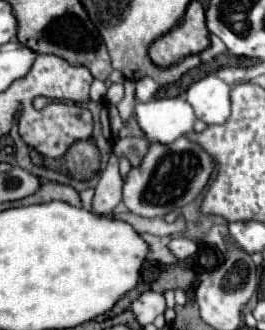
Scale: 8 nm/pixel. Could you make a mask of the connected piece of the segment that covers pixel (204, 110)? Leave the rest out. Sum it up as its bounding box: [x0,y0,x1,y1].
[187,75,231,125]

